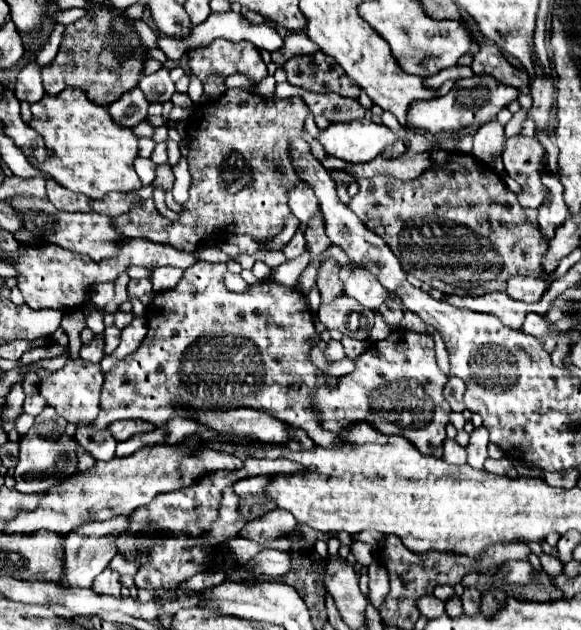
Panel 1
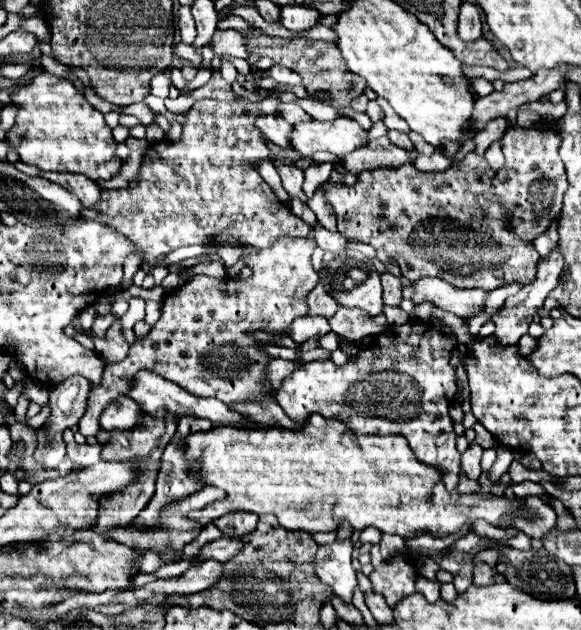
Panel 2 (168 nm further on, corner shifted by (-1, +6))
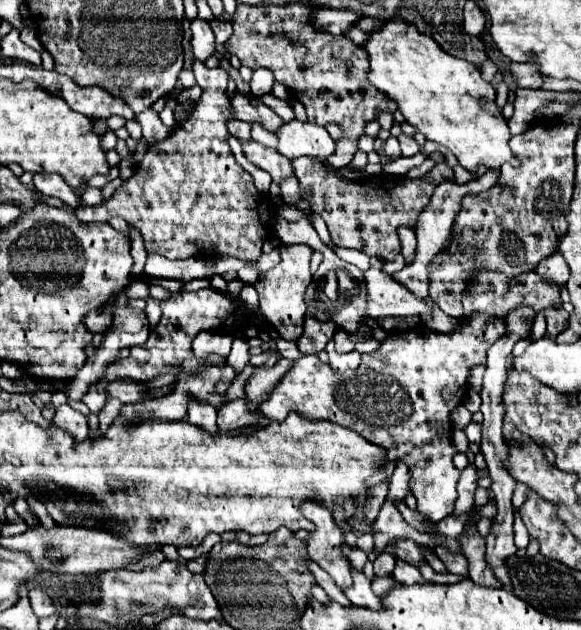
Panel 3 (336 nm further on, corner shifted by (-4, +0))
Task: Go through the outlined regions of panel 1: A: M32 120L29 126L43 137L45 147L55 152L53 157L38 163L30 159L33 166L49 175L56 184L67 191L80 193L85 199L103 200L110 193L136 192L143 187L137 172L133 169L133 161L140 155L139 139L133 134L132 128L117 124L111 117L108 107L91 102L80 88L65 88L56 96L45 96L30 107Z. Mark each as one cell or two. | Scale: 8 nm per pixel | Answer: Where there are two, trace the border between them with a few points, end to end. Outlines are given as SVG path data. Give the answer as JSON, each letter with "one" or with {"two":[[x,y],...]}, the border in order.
{"A":"one"}

